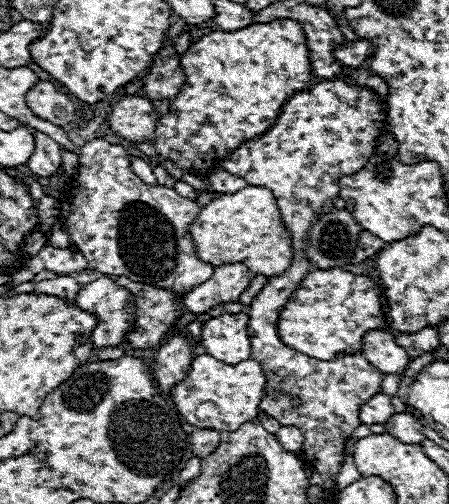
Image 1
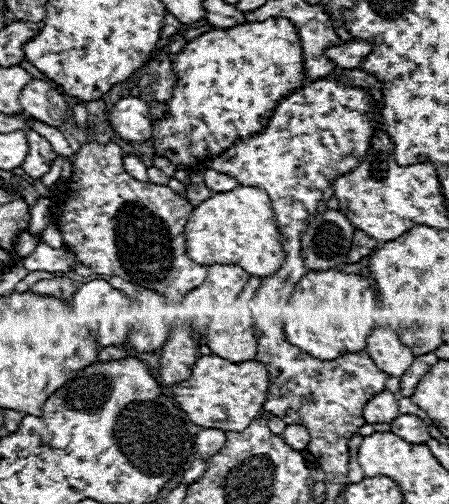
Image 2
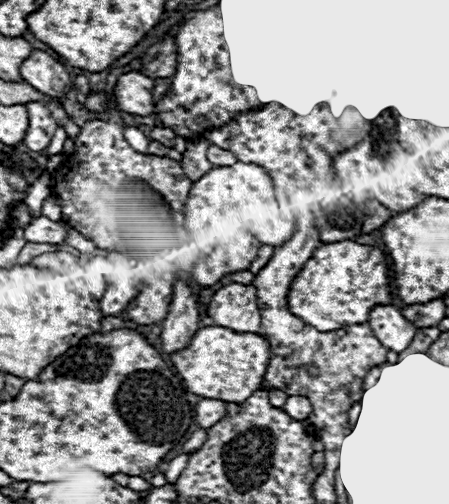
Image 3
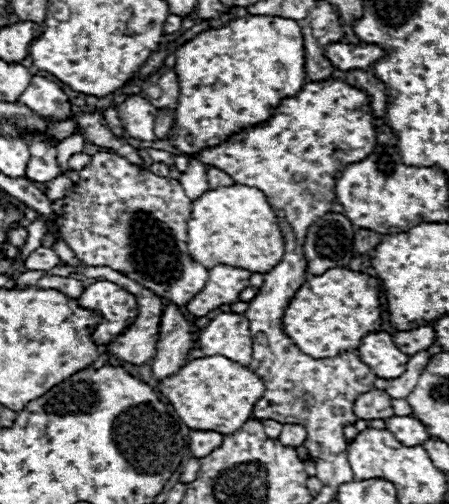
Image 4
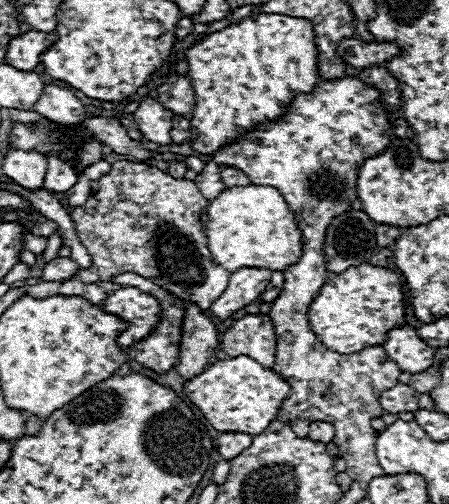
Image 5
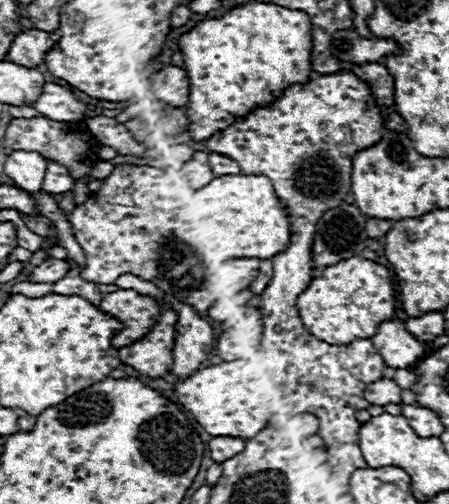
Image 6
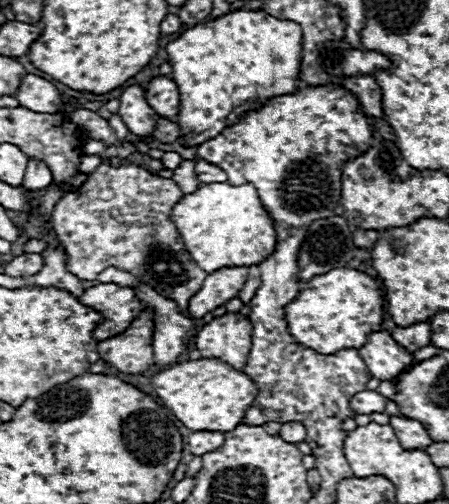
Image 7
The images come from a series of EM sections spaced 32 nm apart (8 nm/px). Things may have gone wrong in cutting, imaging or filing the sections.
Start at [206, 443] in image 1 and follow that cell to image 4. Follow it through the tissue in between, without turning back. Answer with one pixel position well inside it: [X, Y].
[202, 442]

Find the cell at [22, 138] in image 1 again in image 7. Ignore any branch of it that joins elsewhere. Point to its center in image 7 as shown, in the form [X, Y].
[8, 164]

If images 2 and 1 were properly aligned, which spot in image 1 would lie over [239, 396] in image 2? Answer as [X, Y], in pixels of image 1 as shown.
[234, 396]

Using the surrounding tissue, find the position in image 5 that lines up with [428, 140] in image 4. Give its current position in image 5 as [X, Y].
[445, 133]

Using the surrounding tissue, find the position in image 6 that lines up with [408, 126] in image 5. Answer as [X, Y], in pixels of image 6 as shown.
[403, 121]

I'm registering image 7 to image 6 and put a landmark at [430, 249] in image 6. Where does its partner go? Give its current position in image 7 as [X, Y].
[418, 260]

